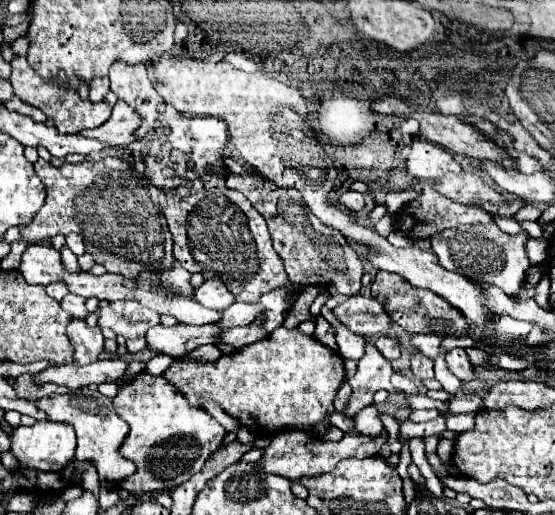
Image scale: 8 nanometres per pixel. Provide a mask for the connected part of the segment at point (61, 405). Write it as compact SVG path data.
M51 395L45 399L39 399L39 409L47 413L51 421L69 421L75 427L77 433L77 461L91 461L99 475L105 475L101 479L103 485L119 485L125 481L131 473L135 473L135 463L127 461L119 449L123 445L123 439L127 437L129 425L117 417L111 399L97 395L97 397L83 397L83 395Z

